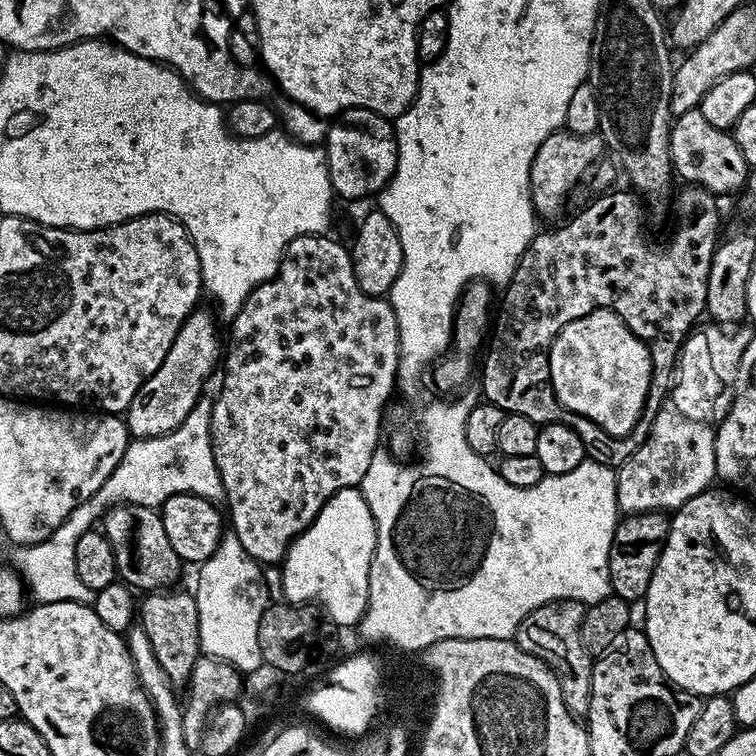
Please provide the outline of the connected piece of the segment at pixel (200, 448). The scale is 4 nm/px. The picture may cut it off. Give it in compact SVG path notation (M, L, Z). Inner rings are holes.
M201 398L190 414L187 414L174 431L160 437L133 439L128 445L122 462L114 466L114 474L94 490L89 500L83 500L76 509L42 542L27 546L16 546L11 550L15 571L19 572L29 593L37 597L39 603L73 600L79 604L91 605L94 593L74 570L74 546L82 534L93 531L104 519L109 508L118 504L137 504L153 507L152 496L167 498L178 492L189 492L207 500L216 502L223 497L224 487L218 474L218 466L212 449L212 400ZM16 563L16 564L15 564Z

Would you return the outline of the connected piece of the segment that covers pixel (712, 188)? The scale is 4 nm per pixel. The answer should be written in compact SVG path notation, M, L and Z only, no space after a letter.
M699 108L673 119L670 154L675 175L679 179L681 176L685 185L705 188L717 198L728 196L739 188L741 191L748 183L750 165L742 158L742 150L738 150L738 142L731 131L712 125Z

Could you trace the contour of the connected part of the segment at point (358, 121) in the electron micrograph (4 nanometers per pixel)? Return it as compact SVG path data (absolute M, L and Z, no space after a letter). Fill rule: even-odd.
M351 108L349 112L341 112L336 123L329 127L326 137L333 193L348 200L360 200L375 192L376 195L383 193L396 172L396 129L393 121L365 108Z

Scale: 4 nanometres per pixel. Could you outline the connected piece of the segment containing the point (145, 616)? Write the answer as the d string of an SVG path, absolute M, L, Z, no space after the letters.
M156 590L145 600L141 599L138 604L138 624L146 630L150 638L150 646L154 646L154 658L158 658L158 666L166 670L166 678L172 687L180 690L187 685L190 674L194 670L194 664L201 656L200 639L198 638L198 606L196 597L191 591L176 592L177 590Z

